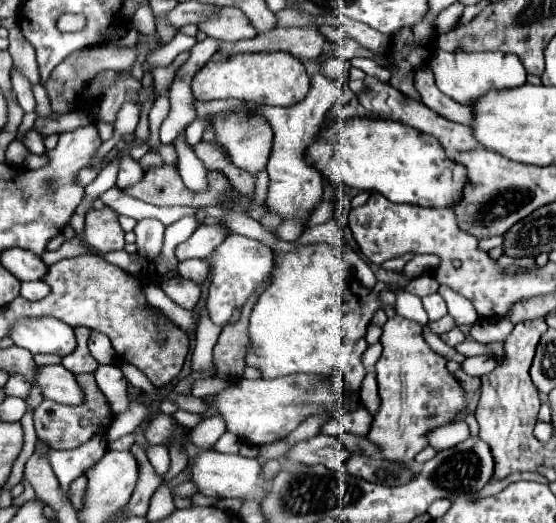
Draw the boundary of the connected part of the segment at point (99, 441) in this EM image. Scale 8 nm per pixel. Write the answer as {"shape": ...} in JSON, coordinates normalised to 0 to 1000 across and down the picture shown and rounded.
{"shape":[[[180,824],[147,855],[137,855],[137,859],[122,859],[122,862],[90,859],[86,878],[115,943],[122,943],[122,927],[137,912],[144,912],[147,901],[162,893],[162,885],[173,885],[187,866],[191,866],[191,824]]]}

